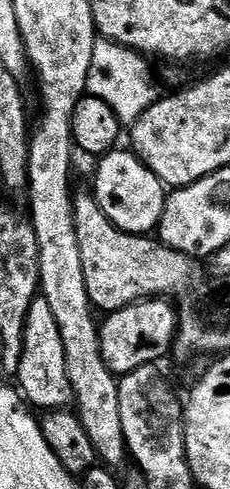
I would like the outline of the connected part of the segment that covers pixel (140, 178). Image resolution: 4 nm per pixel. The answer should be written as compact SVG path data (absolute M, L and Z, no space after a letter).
M111 150L101 156L98 172L94 175L94 199L97 208L123 235L141 237L155 230L166 208L168 198L164 185L129 150Z

